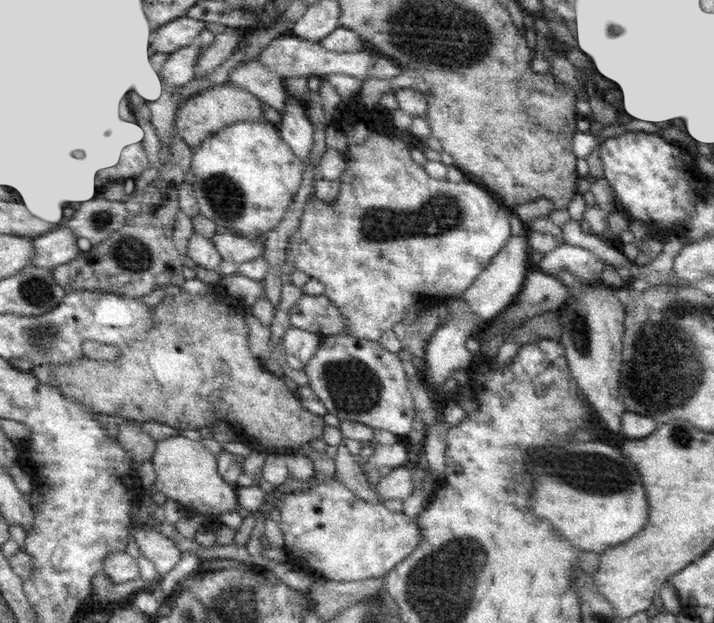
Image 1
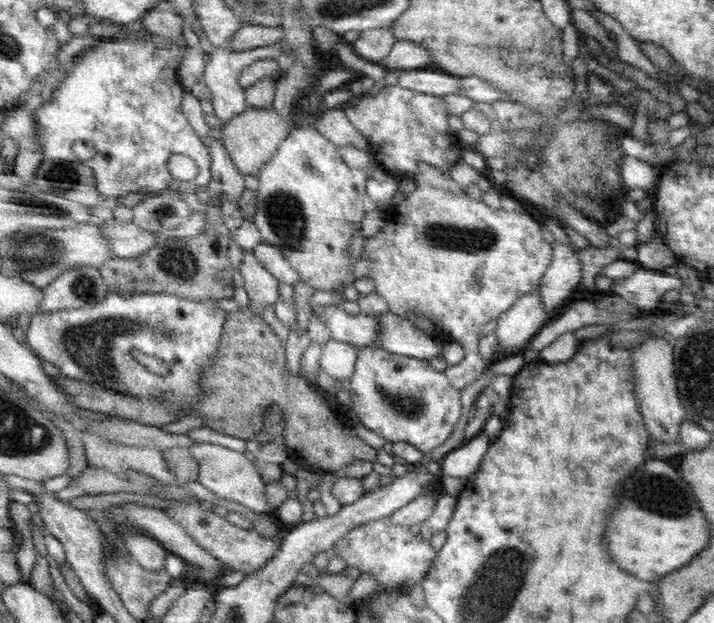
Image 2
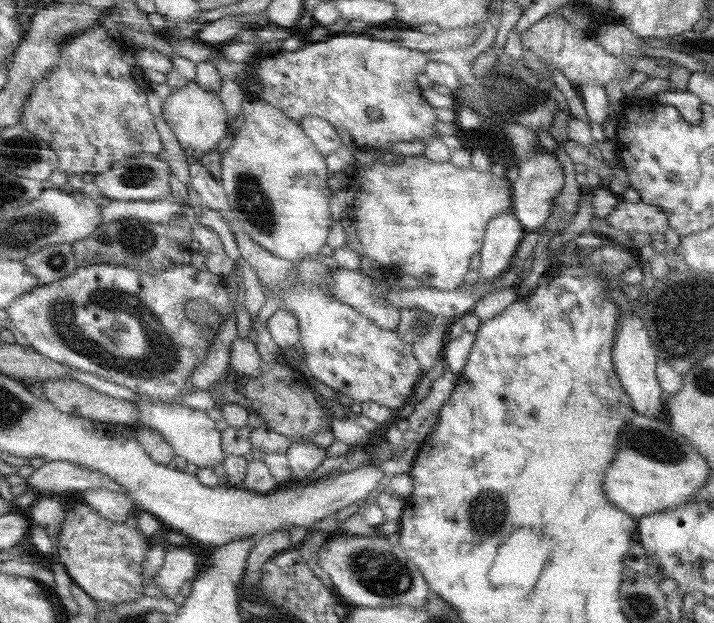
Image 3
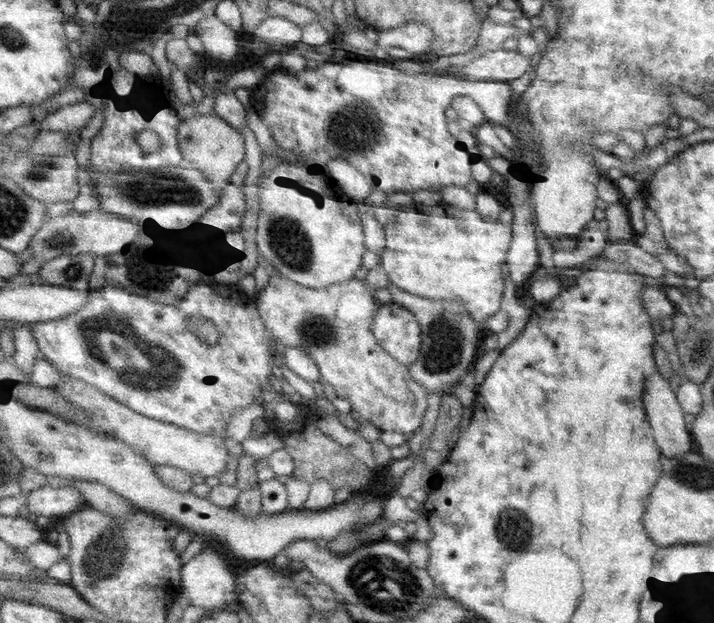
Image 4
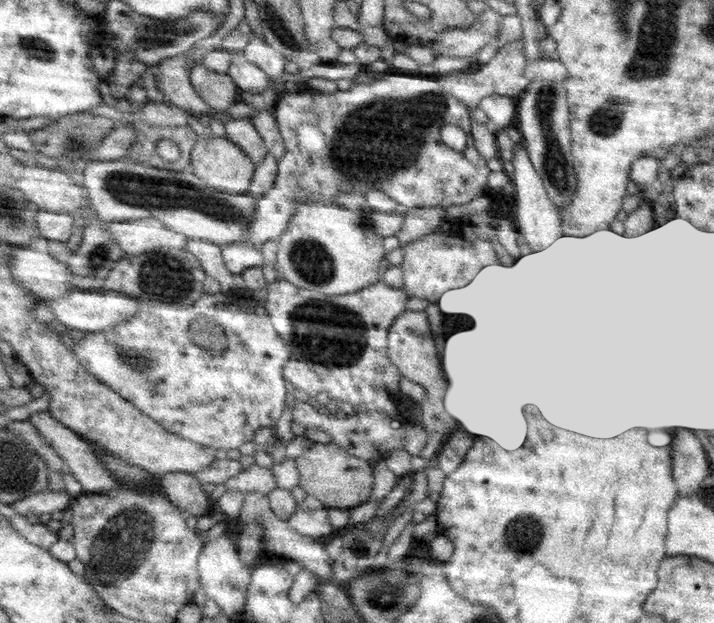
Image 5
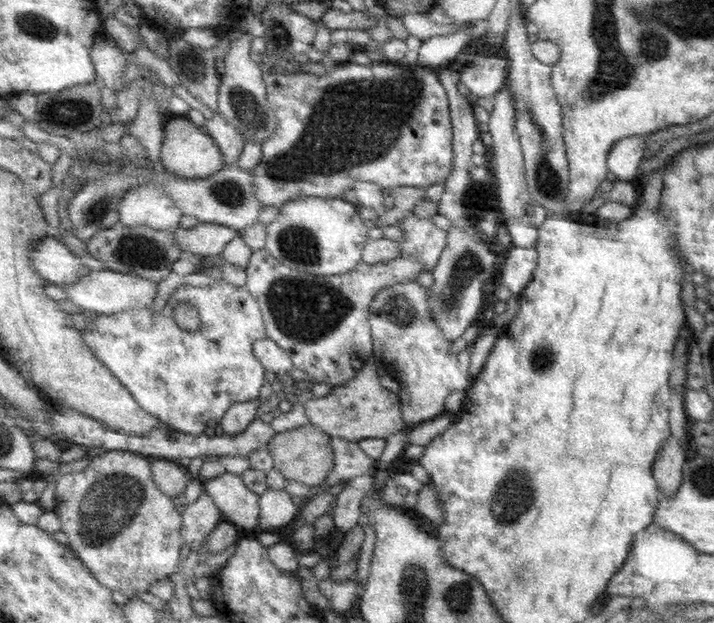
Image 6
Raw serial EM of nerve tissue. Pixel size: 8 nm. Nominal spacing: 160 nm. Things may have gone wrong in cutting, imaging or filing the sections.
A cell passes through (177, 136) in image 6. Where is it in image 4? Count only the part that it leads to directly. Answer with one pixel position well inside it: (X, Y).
(213, 146)

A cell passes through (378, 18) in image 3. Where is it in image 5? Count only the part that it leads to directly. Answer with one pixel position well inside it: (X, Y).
(464, 41)

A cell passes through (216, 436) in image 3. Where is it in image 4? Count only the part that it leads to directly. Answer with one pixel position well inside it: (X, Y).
(164, 443)

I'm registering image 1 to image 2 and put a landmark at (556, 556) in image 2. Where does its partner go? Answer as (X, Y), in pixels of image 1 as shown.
(517, 533)

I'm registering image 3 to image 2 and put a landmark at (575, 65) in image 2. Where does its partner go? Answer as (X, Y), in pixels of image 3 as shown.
(522, 16)

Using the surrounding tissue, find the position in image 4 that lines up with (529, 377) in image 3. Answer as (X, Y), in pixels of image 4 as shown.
(548, 404)

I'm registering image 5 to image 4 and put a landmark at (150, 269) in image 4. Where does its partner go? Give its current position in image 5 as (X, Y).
(165, 275)

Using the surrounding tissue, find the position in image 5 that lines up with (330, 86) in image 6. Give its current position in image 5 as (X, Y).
(349, 109)

